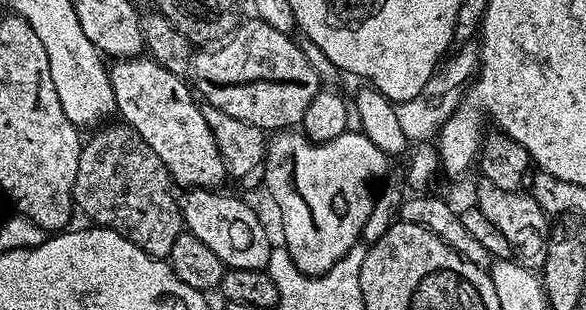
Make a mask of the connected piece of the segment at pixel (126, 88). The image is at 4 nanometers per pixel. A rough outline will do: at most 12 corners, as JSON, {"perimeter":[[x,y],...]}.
{"perimeter":[[150,56],[116,61],[116,111],[183,188],[222,187],[203,106]]}

